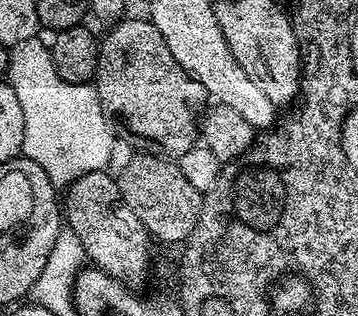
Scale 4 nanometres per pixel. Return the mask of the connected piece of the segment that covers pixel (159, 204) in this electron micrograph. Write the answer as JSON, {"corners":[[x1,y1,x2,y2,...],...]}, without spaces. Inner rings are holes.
{"corners":[[153,154,138,155,123,165,122,172,117,172,120,193,124,193,124,201,128,201,132,213,140,217,140,225,144,225,144,229,157,242,159,239,162,243,185,244,192,229,196,229,204,198,203,192,192,189,188,177,184,177,173,158]]}

